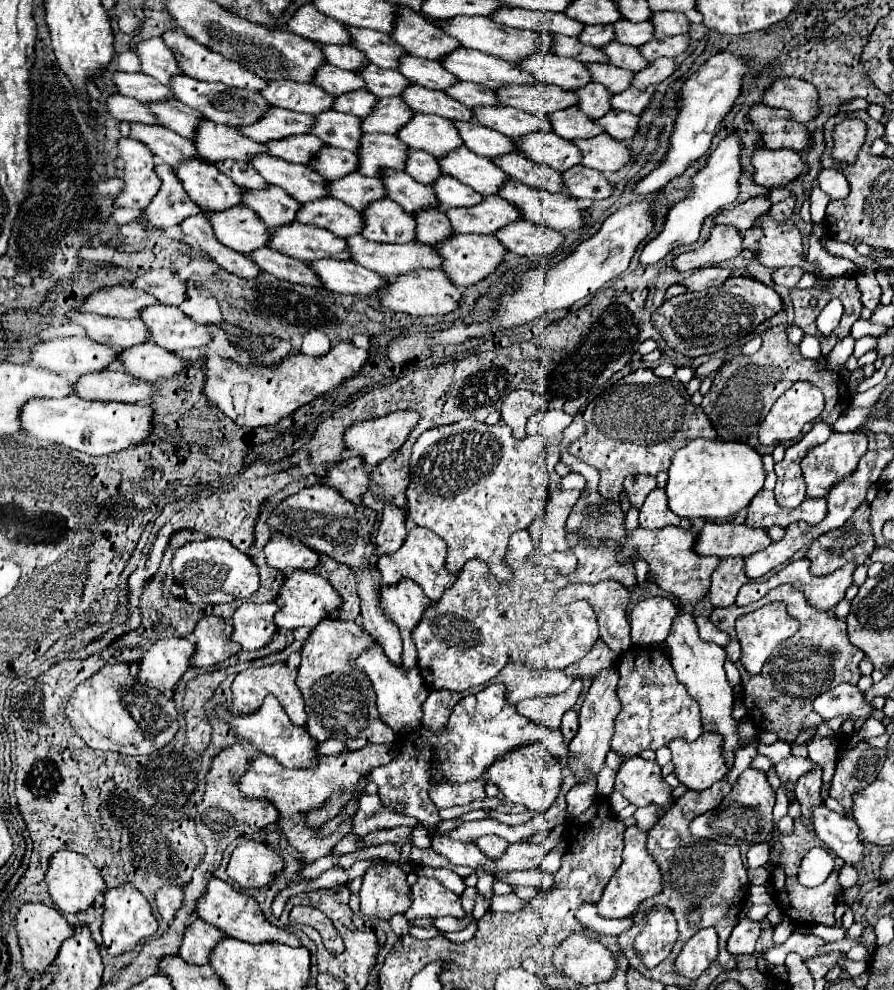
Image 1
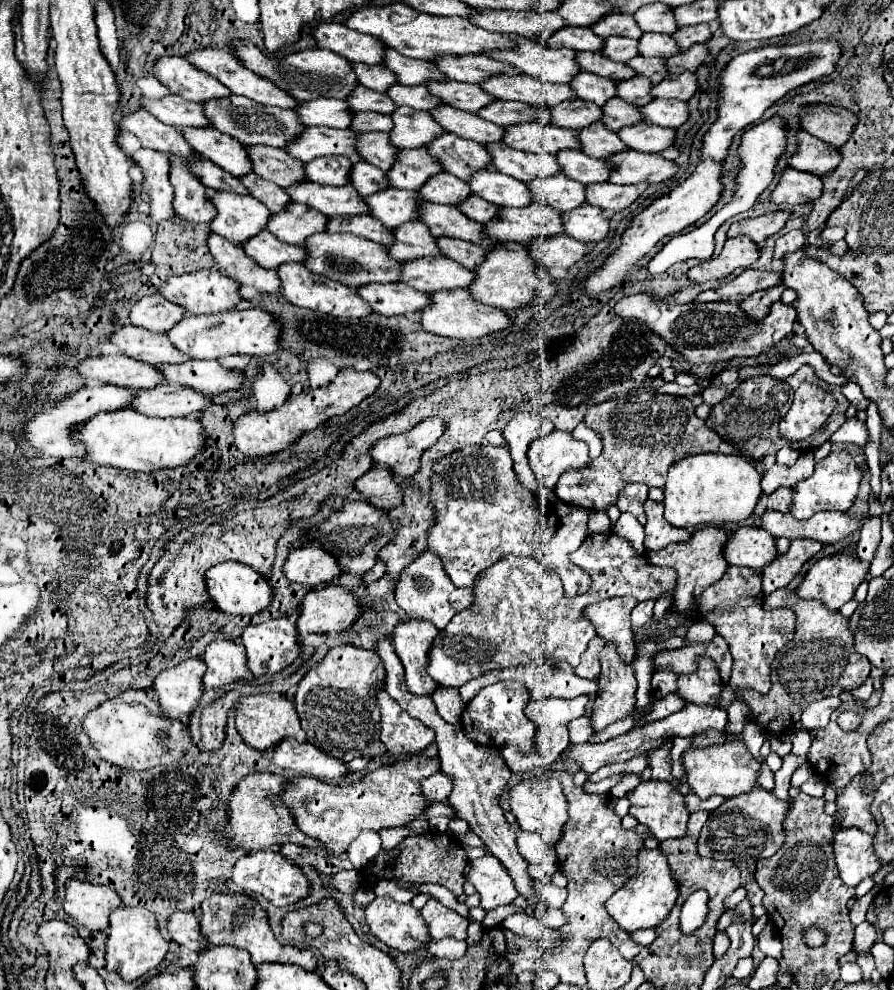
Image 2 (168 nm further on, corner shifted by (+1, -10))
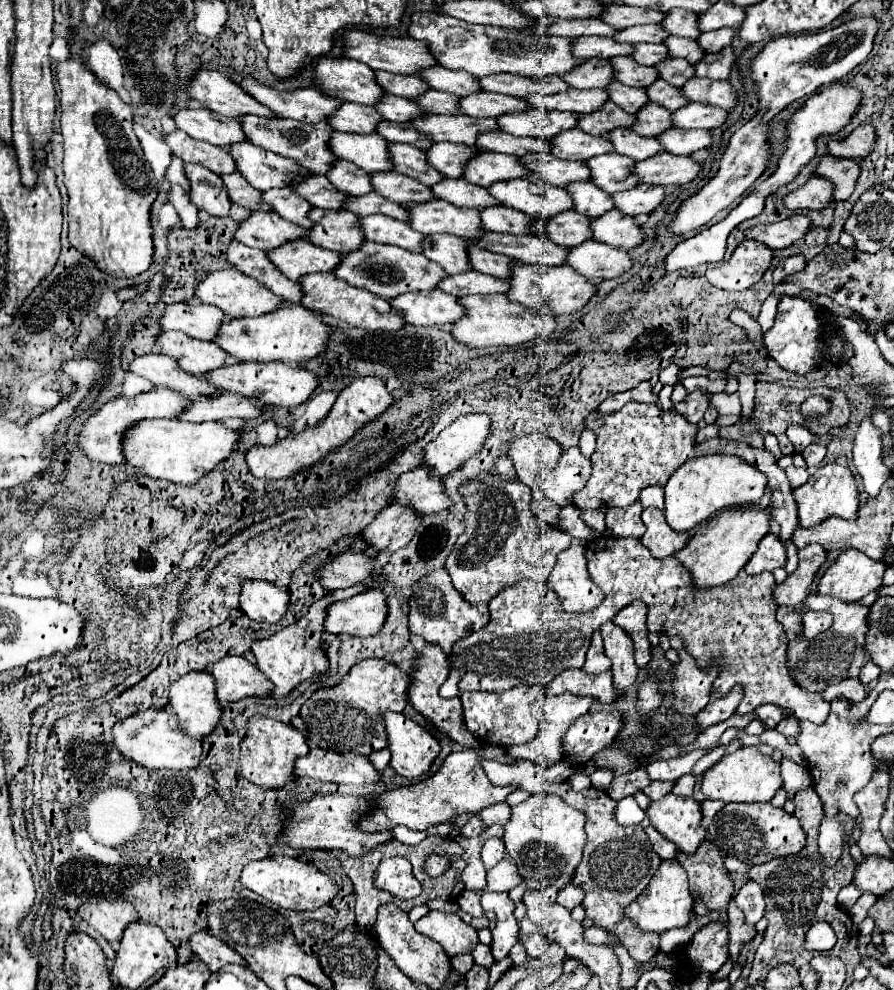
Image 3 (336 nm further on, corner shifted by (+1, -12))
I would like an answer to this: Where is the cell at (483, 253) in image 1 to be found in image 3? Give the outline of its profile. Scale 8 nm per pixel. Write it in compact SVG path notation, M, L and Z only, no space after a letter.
M516 263L510 269L510 277L506 279L510 289L506 297L514 303L524 305L526 309L538 311L542 305L548 305L554 315L564 315L564 313L574 313L586 305L586 301L594 293L594 285L582 277L576 275L576 271L568 265L560 267L542 267L542 265L526 265L526 263Z

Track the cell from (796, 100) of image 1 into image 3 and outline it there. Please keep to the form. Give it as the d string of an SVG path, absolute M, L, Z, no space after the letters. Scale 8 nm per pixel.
M858 125L846 139L842 141L830 141L830 155L844 157L844 159L862 159L866 157L876 141L876 133L872 125Z

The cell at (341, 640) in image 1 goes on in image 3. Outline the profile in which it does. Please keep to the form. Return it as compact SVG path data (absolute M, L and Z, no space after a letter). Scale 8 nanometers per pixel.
M364 659L356 663L338 685L322 687L302 705L300 717L306 725L310 747L336 753L370 755L386 747L382 715L386 711L404 711L410 677L386 659Z

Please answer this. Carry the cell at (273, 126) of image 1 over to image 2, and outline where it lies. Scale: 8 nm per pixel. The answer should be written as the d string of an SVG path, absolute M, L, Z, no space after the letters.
M306 127L304 133L286 147L286 151L304 163L324 155L344 155L350 159L350 163L360 163L362 159L356 155L356 143L352 143L352 135L358 133L352 129L340 131L330 127Z

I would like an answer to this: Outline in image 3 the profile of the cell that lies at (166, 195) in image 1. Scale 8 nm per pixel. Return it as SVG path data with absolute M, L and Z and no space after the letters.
M184 165L184 171L190 181L190 201L214 217L226 217L230 199L220 177L202 165Z

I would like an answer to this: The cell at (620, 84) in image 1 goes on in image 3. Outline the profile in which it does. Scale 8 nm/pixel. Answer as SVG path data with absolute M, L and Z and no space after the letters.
M656 79L650 87L646 87L646 95L648 95L648 99L652 103L658 103L658 105L662 105L668 111L680 109L682 105L688 103L688 101L684 101L684 97L680 97L680 91L676 87L668 85L662 79Z

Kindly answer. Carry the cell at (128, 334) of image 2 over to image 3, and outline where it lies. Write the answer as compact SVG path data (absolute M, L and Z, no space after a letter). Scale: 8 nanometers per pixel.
M166 331L156 335L154 345L162 355L174 357L182 371L190 375L204 375L224 363L230 363L226 353L212 341L200 341L180 331Z

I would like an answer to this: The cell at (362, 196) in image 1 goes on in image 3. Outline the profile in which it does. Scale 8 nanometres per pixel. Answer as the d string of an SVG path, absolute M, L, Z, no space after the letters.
M432 199L426 203L412 203L408 209L408 225L418 233L450 233L464 239L476 239L484 233L476 209L456 209L448 201Z

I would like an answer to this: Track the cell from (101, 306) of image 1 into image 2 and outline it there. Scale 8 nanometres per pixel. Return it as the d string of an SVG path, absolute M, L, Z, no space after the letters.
M152 295L152 297L142 297L132 313L130 313L130 323L144 327L154 333L168 333L180 319L184 319L184 309L176 303L170 303L162 295Z

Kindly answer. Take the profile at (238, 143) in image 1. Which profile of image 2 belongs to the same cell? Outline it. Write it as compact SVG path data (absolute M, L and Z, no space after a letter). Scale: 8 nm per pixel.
M256 145L248 147L248 155L254 163L254 173L282 189L292 187L292 183L300 183L300 179L306 179L304 163L300 163L300 159L292 159L292 155L282 149Z

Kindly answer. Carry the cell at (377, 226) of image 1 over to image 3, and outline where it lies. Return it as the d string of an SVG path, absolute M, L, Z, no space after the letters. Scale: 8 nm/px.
M434 233L424 237L422 253L430 261L438 263L448 275L452 275L452 273L462 273L472 269L466 257L466 247L468 245L460 241L460 237L448 233Z

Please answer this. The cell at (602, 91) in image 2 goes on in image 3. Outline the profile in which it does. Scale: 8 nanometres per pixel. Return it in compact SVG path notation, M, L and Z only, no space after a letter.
M612 81L606 87L606 91L610 95L610 101L616 103L626 113L636 113L636 109L640 109L640 105L646 105L648 103L646 89L636 89L636 87L624 85L620 81Z

